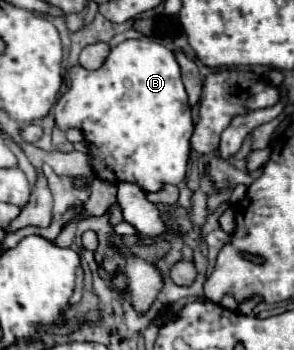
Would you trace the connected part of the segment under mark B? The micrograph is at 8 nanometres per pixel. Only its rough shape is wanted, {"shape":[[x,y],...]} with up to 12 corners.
{"shape":[[152,37],[76,65],[54,107],[96,177],[184,179],[194,123]]}

